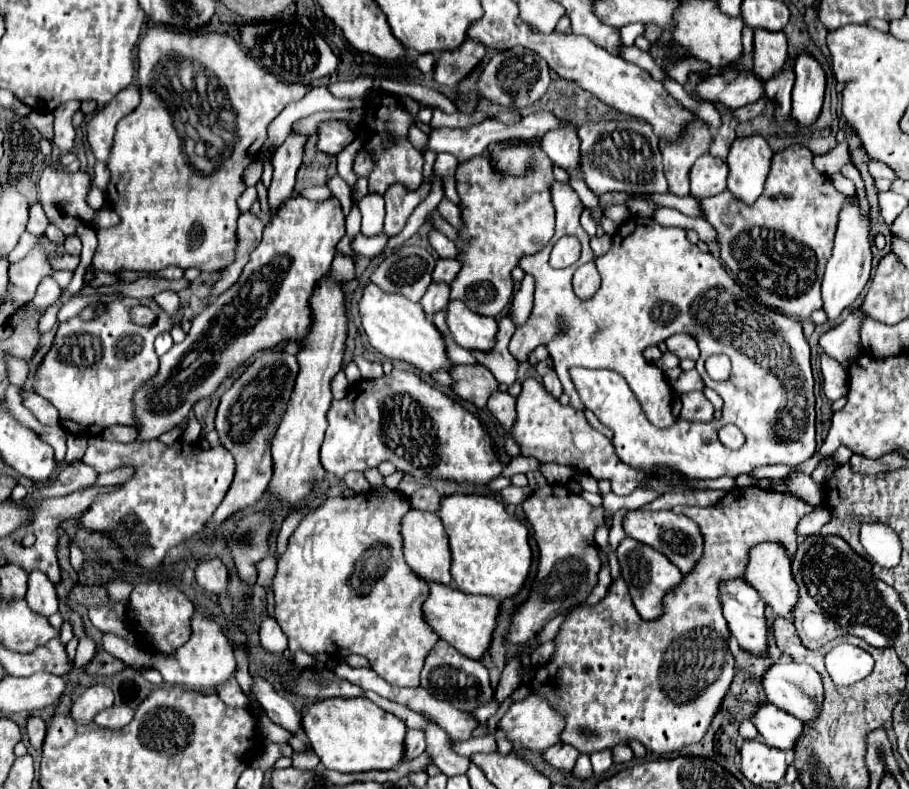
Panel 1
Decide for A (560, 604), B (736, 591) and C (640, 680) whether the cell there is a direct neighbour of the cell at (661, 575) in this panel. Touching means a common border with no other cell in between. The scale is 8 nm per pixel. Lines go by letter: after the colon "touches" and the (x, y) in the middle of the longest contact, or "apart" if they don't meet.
A: apart
B: apart
C: touches (633, 600)

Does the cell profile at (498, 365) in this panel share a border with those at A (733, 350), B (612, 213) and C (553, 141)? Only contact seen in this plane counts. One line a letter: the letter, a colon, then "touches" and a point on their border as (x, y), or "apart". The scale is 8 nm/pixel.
A: touches (509, 349)
B: apart
C: apart

